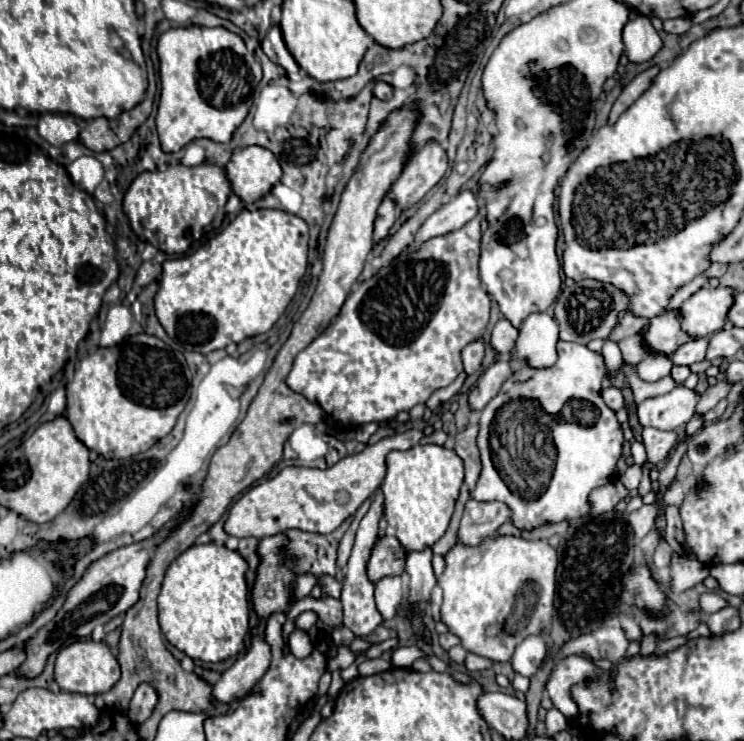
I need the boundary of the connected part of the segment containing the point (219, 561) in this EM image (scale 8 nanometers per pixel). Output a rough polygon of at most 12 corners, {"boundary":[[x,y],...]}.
{"boundary":[[191,546],[159,594],[165,638],[193,660],[243,650],[237,550]]}

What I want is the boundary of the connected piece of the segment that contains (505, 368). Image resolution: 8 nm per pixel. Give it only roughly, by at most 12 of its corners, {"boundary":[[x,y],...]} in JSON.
{"boundary":[[509,360],[481,374],[469,392],[469,408],[481,412],[511,376]]}

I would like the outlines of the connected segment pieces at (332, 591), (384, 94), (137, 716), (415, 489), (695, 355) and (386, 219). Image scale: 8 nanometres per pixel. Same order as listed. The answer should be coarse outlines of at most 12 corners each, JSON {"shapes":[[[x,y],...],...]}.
{"shapes":[[[323,576],[323,592],[339,598],[341,580]],[[387,82],[373,84],[375,98],[389,100],[393,94]],[[139,684],[127,708],[133,724],[143,724],[155,710],[159,694]],[[417,444],[387,456],[385,520],[409,552],[445,534],[463,460]],[[693,338],[669,358],[691,366],[705,360],[707,338]],[[391,194],[379,206],[373,242],[387,238],[399,210]]]}

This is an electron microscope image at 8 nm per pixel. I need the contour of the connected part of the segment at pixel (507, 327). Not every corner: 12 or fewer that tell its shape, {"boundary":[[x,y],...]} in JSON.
{"boundary":[[499,320],[491,334],[491,346],[509,354],[519,330],[507,320]]}

